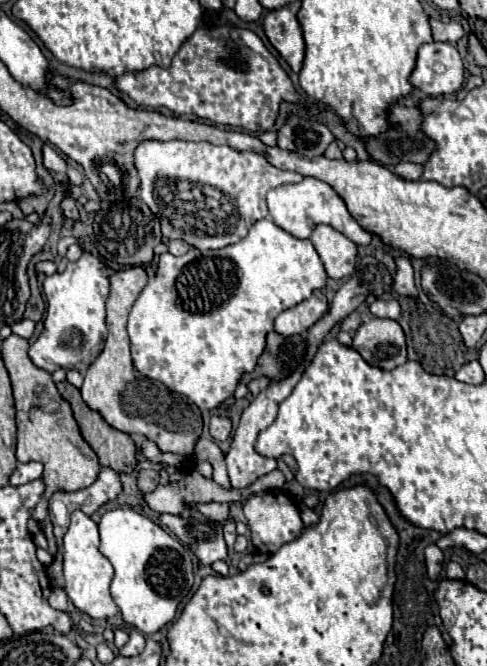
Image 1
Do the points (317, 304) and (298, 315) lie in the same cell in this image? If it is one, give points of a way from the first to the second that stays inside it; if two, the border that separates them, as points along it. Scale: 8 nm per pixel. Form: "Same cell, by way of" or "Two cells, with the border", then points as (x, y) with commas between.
Same cell, by way of (307, 306)

